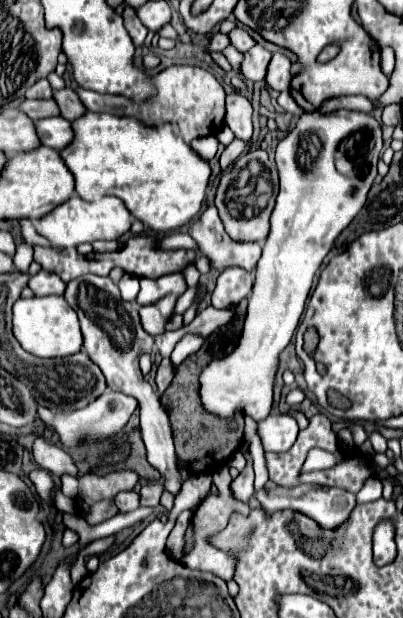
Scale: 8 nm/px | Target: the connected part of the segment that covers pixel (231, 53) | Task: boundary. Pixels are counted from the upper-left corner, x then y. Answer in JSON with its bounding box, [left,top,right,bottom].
[224,46,244,74]

